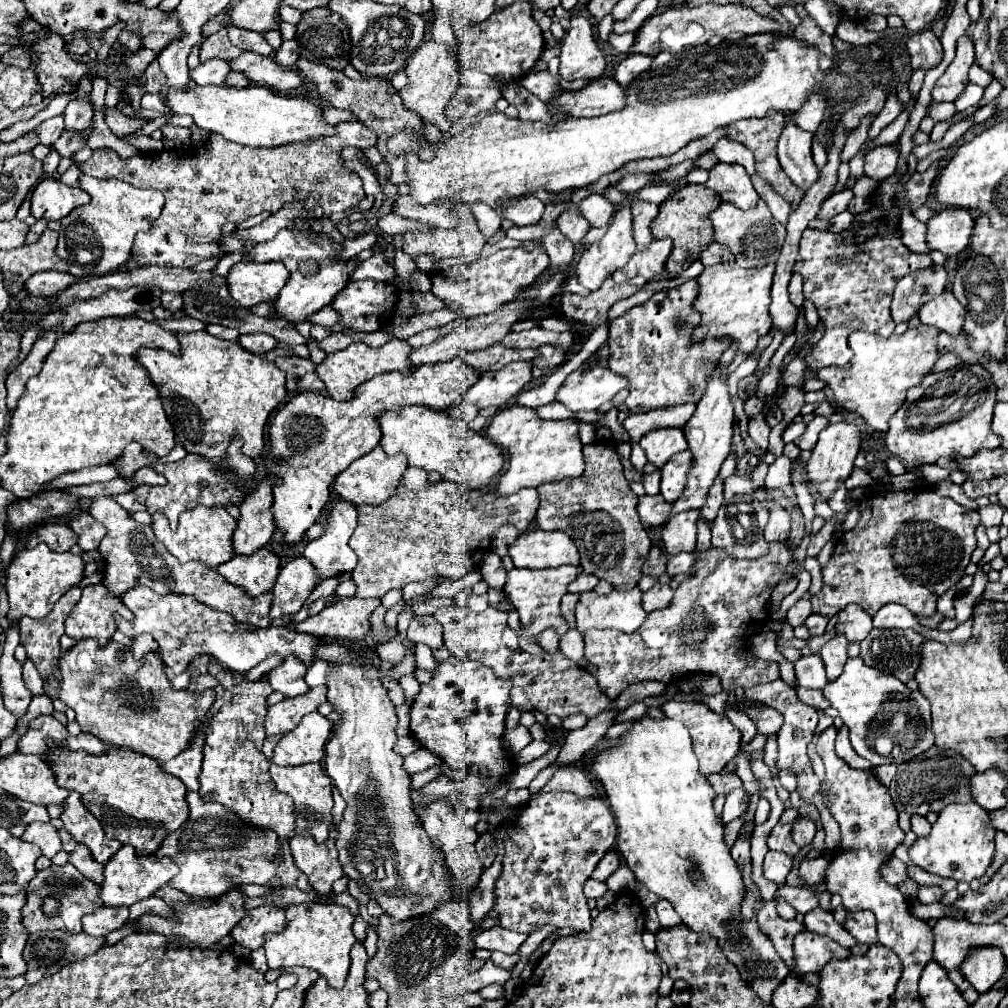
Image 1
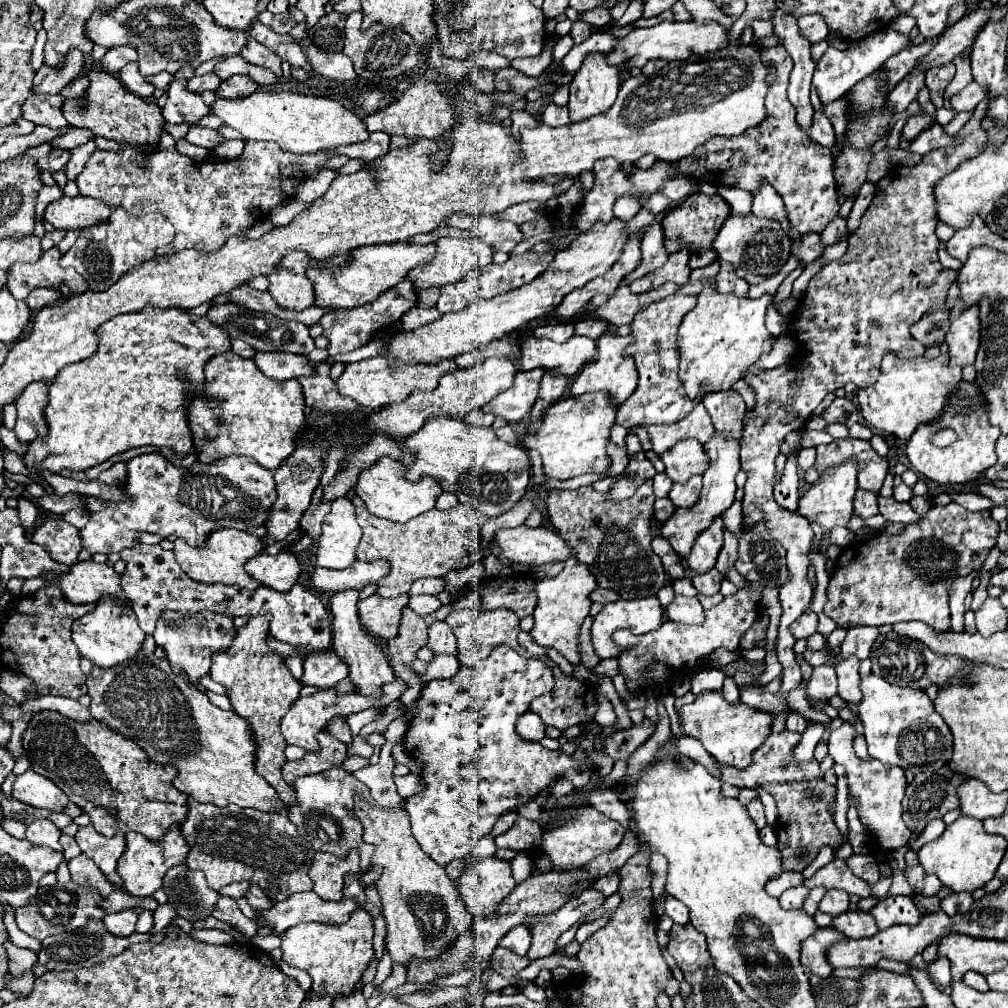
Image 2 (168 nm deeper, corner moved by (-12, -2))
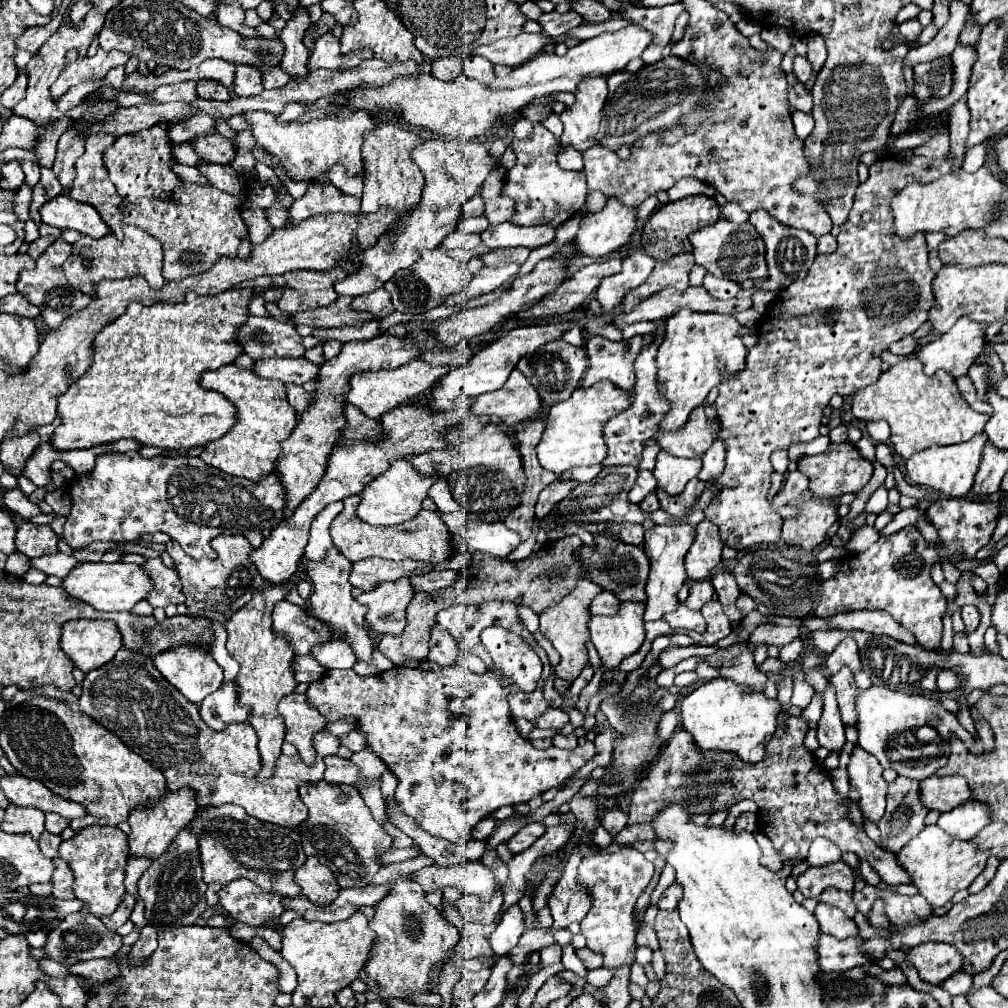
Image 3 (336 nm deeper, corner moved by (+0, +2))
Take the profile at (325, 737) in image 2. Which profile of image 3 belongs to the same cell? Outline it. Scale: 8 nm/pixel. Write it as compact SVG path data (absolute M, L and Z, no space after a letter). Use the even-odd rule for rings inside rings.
M131 651L117 653L117 657L109 661L107 665L95 671L89 671L83 681L83 695L79 699L79 707L83 713L91 715L103 727L107 727L117 737L121 737L137 755L141 755L153 767L161 769L165 773L167 787L171 791L177 791L185 785L193 787L197 791L199 807L233 803L243 807L247 815L259 821L297 829L307 819L307 807L299 799L299 785L317 783L323 779L325 763L305 765L299 755L281 755L275 761L273 777L264 782L257 781L257 773L261 771L261 755L257 749L255 729L249 723L235 723L235 725L229 725L225 731L207 729L207 725L203 725L203 721L199 719L197 707L191 705L171 683L167 683L163 675L155 669L155 665L147 661L147 657L141 657L139 653L131 653Z

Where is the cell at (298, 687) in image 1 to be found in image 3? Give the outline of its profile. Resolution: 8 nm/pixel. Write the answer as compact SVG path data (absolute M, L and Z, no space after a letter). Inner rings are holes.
M333 639L313 649L313 657L327 669L351 669L357 657L345 639Z

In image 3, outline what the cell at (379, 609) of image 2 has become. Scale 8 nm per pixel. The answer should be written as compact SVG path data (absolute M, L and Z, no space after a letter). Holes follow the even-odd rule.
M403 579L403 581L393 581L393 583L383 583L373 591L361 593L357 597L359 603L367 605L367 623L379 631L379 633L391 633L391 635L399 635L405 625L405 611L407 605L413 599L413 589L411 589L411 581Z

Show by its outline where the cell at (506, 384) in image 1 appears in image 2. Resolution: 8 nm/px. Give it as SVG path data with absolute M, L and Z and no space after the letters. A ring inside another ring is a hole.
M531 369L531 371L519 371L515 375L515 383L493 397L487 405L483 405L483 411L493 413L495 417L503 417L509 423L517 423L527 417L531 405L537 399L539 393L539 383L543 377L543 369Z

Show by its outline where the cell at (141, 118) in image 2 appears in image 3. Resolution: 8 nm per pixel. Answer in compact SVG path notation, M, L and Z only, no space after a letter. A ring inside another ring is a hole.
M155 125L151 129L117 137L115 143L105 151L103 159L109 171L109 179L115 183L119 195L133 205L137 205L139 199L177 201L177 197L181 197L181 179L173 171L175 157L171 153L171 141L167 137L165 125Z

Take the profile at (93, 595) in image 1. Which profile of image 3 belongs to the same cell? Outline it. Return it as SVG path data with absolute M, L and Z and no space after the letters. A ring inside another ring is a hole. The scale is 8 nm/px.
M79 619L63 625L61 645L75 667L89 673L115 657L121 649L121 637L113 621Z

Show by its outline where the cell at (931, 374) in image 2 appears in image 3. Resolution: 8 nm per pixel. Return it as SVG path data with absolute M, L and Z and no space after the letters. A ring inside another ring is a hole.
M907 359L889 367L877 383L861 389L853 397L853 415L865 423L885 419L891 427L891 445L903 459L935 445L967 441L969 437L983 433L983 427L989 421L989 415L971 409L961 397L955 381L947 381L947 373L927 377L919 359Z

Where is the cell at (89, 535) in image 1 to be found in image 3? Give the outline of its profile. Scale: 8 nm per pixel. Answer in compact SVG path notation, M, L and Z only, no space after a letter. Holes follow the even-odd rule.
M109 451L97 457L95 469L85 475L73 475L73 479L65 485L69 497L71 497L71 513L65 523L65 541L73 549L83 549L93 541L135 541L141 537L141 533L167 533L171 539L175 539L187 555L193 559L201 559L203 555L215 557L215 551L211 547L211 539L217 535L243 535L251 529L275 529L285 513L285 493L279 477L271 473L263 481L245 481L241 477L233 477L227 473L221 473L217 469L211 469L207 463L203 463L199 457L153 457L145 459L137 451L117 453ZM113 517L119 521L119 525L113 525Z

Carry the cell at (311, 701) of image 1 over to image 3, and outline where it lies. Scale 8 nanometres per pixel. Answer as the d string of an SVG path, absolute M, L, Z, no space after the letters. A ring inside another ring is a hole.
M291 693L283 697L279 703L279 713L283 715L285 725L289 729L285 741L293 743L301 759L307 765L311 765L317 757L313 747L313 737L327 725L325 717L321 717L321 713L315 707L309 707L307 697L299 693Z

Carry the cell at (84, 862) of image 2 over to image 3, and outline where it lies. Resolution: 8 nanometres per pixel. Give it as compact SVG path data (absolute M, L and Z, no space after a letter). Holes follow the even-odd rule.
M53 859L55 863L55 873L51 877L53 881L53 889L51 889L51 895L55 899L73 899L73 889L71 889L71 871L67 869L65 861L63 859Z

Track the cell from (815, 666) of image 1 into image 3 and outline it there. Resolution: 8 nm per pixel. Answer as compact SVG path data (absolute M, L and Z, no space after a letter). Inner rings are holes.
M795 669L793 671L793 679L795 679L795 689L793 689L793 697L791 697L791 705L799 707L799 709L805 709L813 697L813 687L809 683L803 681L803 671L801 669Z

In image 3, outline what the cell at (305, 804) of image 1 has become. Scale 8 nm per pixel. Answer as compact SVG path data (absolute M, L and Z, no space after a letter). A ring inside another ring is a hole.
M325 781L315 783L315 785L301 785L299 795L301 795L301 801L309 809L309 819L297 829L303 841L305 855L317 857L321 865L327 865L337 877L341 889L369 885L375 873L381 869L381 855L393 849L393 837L373 819L369 807L363 803L363 797L351 785L329 785Z

